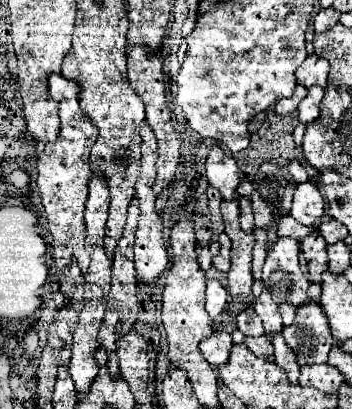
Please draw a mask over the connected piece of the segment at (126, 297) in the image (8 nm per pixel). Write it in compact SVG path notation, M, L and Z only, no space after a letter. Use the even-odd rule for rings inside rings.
M137 277L133 283L111 283L111 291L107 295L107 309L103 325L99 327L99 339L117 339L125 335L137 317L139 305L135 297Z

